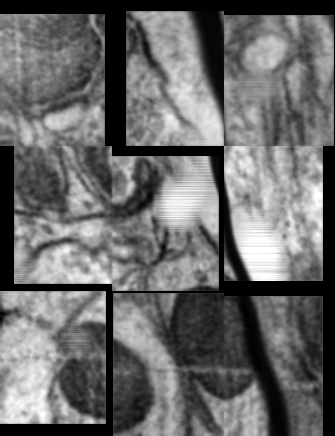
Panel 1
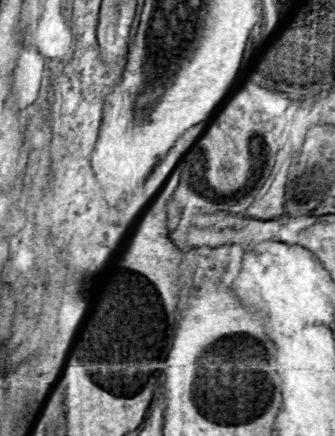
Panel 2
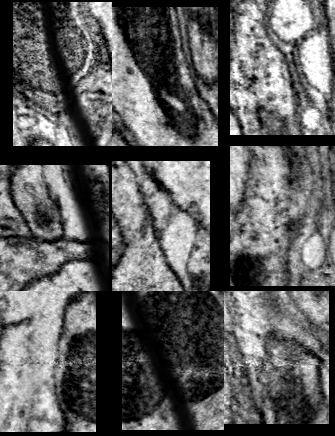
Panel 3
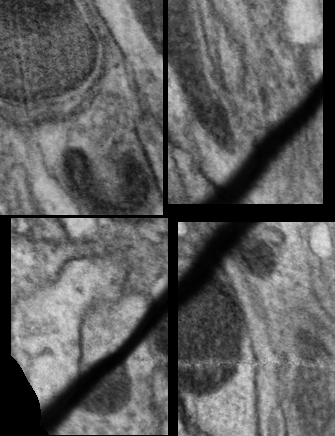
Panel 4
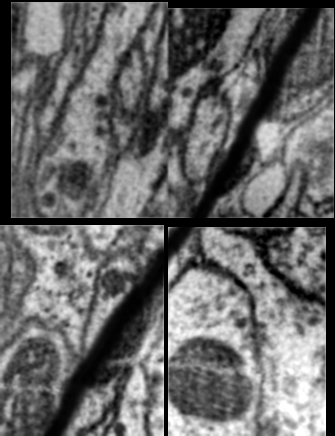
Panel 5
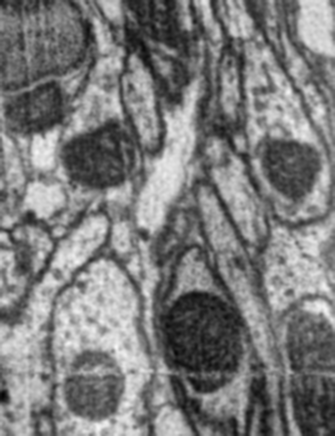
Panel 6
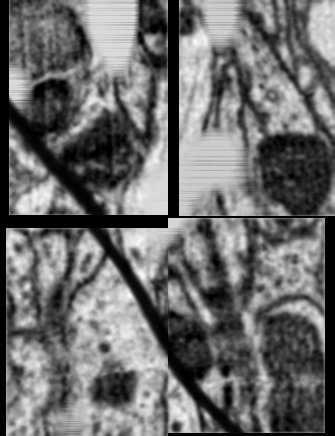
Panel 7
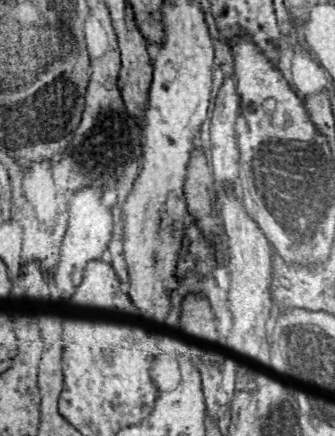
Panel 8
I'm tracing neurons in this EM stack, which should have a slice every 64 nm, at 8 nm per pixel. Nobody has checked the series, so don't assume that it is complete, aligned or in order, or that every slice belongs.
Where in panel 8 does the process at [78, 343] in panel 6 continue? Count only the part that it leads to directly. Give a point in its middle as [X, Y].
[109, 334]

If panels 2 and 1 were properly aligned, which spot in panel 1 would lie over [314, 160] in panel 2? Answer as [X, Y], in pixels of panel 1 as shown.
[34, 158]

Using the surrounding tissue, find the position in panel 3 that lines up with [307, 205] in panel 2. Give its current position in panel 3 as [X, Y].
[36, 227]

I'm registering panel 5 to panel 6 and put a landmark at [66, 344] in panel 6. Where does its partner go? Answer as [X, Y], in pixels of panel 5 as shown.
[239, 341]

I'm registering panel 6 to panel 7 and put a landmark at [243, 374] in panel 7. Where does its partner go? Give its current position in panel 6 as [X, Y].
[267, 367]

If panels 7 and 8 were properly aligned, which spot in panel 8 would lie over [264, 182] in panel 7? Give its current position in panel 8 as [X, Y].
[259, 193]

